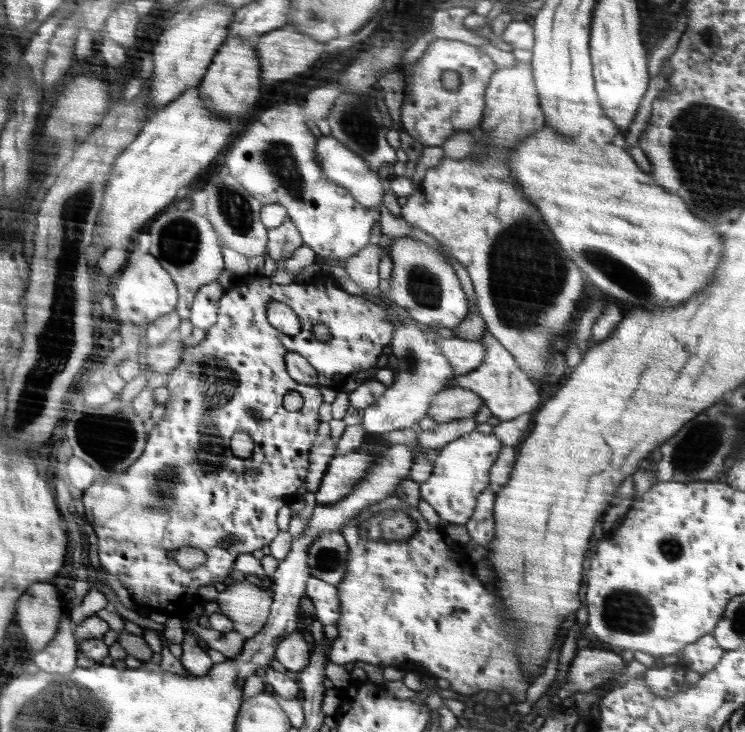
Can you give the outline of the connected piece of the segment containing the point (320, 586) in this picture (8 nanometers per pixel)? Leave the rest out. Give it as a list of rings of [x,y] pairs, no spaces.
[[[311,577],[307,582],[307,594],[314,605],[314,616],[323,625],[336,625],[340,620],[338,589],[323,580]]]

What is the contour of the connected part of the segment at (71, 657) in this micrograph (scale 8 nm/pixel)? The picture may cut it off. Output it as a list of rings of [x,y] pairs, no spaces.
[[[69,611],[64,612],[63,626],[59,635],[52,640],[52,644],[44,651],[37,652],[36,665],[40,670],[52,674],[70,674],[77,666],[78,648],[77,640],[73,633]]]

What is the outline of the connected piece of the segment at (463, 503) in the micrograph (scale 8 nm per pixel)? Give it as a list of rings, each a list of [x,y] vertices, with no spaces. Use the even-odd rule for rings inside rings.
[[[476,430],[448,443],[434,460],[430,477],[420,482],[419,497],[432,506],[445,524],[466,524],[475,510],[478,496],[490,484],[489,472],[502,446],[494,434]]]

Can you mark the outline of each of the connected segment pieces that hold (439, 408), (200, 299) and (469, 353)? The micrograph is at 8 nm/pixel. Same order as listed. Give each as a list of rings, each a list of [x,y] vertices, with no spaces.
[[[448,387],[431,400],[431,410],[428,410],[427,416],[442,424],[452,420],[463,420],[476,416],[482,404],[482,398],[471,389]]]
[[[218,282],[200,288],[194,306],[191,307],[190,322],[193,326],[206,331],[210,326],[216,324],[219,307],[218,299],[224,293],[224,288]]]
[[[456,336],[436,339],[436,346],[440,348],[443,358],[450,361],[455,376],[463,376],[482,364],[484,359],[484,344],[481,340],[462,340]]]

